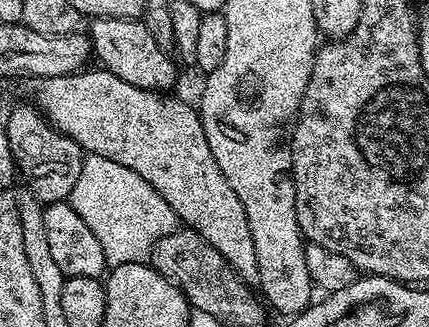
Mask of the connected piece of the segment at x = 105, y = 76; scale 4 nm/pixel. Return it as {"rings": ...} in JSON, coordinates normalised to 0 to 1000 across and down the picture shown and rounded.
{"rings":[[[221,208],[152,235],[86,245],[79,300],[84,330],[133,401],[191,446],[198,471],[284,498],[284,511],[303,511],[312,535],[331,535],[331,547],[340,547],[340,560],[350,560],[350,572],[359,572],[359,584],[368,584],[368,596],[378,596],[378,609],[396,621],[410,651],[413,679],[471,719],[471,731],[480,731],[480,743],[490,743],[490,755],[499,755],[508,780],[529,792],[536,817],[545,817],[566,859],[604,862],[601,792],[592,783],[583,682],[573,682],[573,633],[564,633],[564,609],[545,596],[545,572],[527,560],[527,535],[517,535],[517,511],[508,511],[499,462],[490,462],[490,437],[480,437],[480,401],[466,373],[464,343],[410,297],[392,297],[401,291],[375,291],[352,272],[312,266],[312,254],[275,242],[275,229],[252,211]]]}

